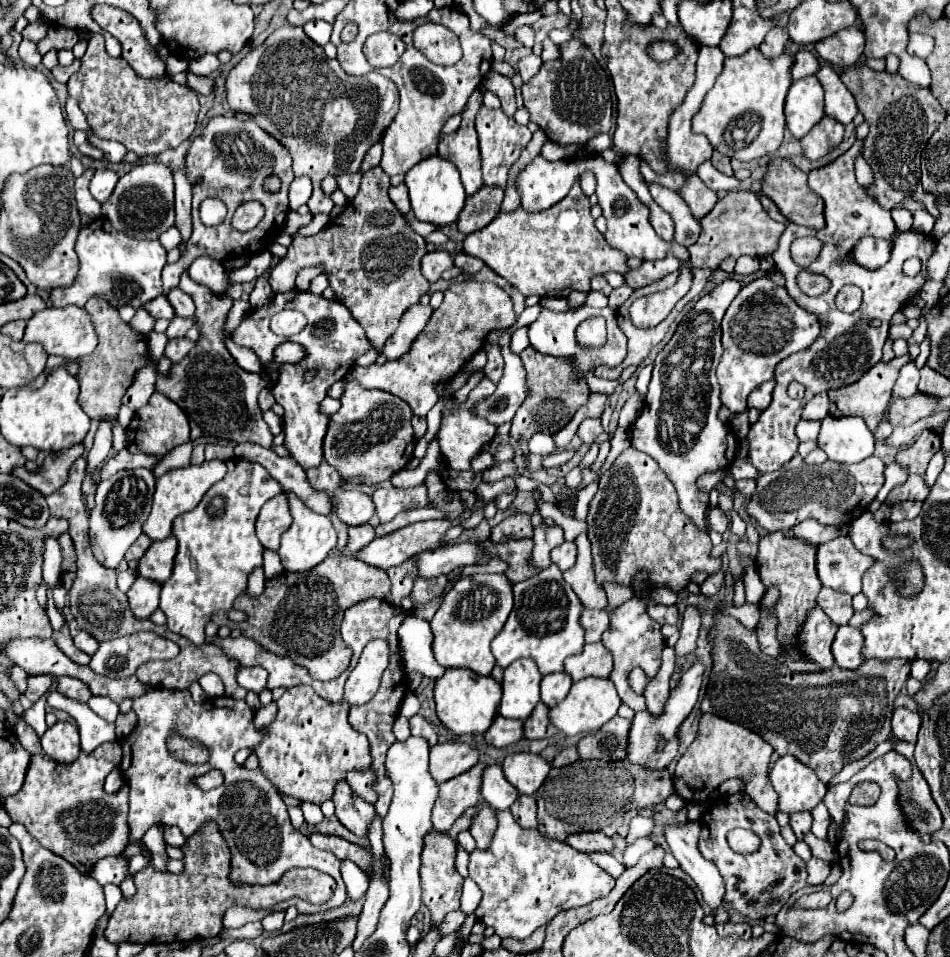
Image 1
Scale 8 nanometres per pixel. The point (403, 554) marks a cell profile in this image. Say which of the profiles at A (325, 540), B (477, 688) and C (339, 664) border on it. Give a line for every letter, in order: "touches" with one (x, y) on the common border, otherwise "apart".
A: apart
B: apart
C: touches (368, 563)

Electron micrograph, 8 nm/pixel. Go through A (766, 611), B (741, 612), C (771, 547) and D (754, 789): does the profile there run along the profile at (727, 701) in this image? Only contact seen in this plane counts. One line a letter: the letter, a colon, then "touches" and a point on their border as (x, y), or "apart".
A: touches (761, 648)
B: touches (737, 620)
C: touches (792, 668)
D: touches (743, 727)

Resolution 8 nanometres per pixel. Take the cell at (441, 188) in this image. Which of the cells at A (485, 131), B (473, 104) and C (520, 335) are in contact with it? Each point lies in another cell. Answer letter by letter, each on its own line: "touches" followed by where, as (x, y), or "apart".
A: apart
B: touches (456, 170)
C: apart

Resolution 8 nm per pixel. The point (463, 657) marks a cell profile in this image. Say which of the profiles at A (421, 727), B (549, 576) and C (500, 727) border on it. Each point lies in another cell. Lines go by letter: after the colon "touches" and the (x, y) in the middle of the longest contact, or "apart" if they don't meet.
A: apart
B: touches (502, 627)
C: apart

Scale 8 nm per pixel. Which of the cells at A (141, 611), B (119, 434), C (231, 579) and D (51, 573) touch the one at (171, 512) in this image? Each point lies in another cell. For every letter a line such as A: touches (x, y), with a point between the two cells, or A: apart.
A: apart
B: apart
C: touches (201, 498)
D: apart

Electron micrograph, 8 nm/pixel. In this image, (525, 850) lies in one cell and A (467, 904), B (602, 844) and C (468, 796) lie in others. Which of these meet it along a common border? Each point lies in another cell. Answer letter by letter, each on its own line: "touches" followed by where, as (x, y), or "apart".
A: touches (479, 889)
B: touches (575, 848)
C: apart

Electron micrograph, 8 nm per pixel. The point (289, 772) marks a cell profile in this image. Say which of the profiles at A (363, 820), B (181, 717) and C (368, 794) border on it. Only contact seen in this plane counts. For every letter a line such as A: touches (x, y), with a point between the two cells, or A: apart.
A: touches (335, 787)
B: touches (269, 779)
C: touches (355, 770)

